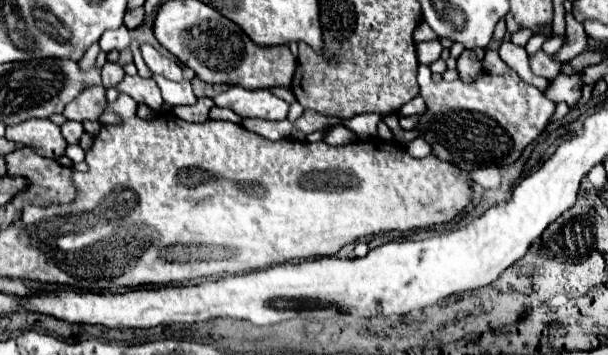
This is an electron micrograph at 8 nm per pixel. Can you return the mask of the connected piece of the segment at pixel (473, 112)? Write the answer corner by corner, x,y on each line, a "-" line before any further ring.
419,66
419,86
427,110
415,128
439,160
455,164
463,174
475,168
513,164
523,148
545,130
555,112
553,102
543,100
543,92
523,82
513,70
499,76
481,72
473,82
435,82
429,66

